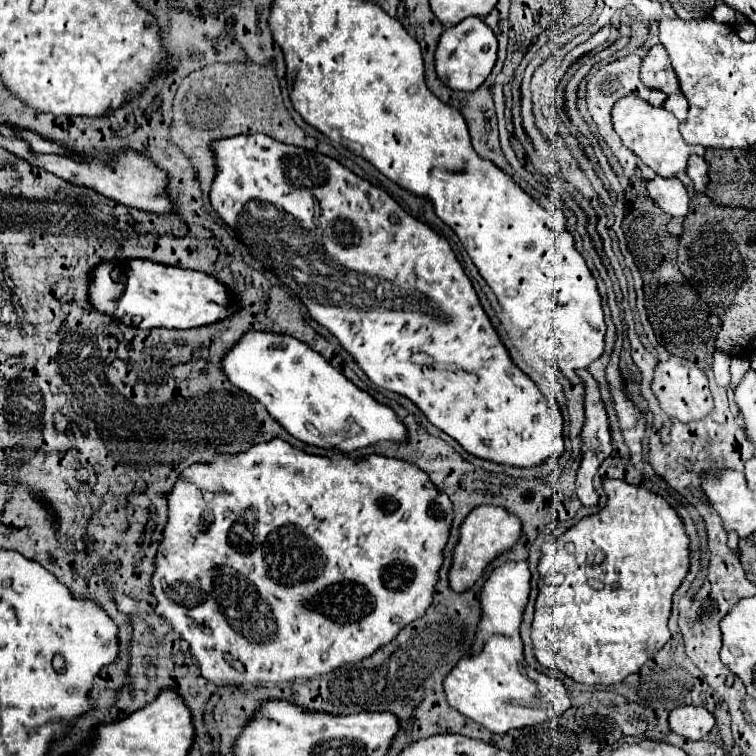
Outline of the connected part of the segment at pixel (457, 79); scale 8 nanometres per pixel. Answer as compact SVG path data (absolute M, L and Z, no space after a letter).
M470 16L460 24L446 28L442 32L442 38L436 50L438 78L442 78L442 82L446 82L446 86L450 86L452 90L464 90L464 92L478 90L478 86L482 86L482 82L490 76L496 64L496 58L498 58L496 52L498 52L498 40L494 32L484 24L482 18Z

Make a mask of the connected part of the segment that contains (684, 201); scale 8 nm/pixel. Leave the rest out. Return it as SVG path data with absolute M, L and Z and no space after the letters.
M660 178L648 182L650 198L670 216L686 216L688 214L688 192L678 178Z

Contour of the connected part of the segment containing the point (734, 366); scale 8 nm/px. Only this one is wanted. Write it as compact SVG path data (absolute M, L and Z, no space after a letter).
M734 356L731 359L730 370L732 372L730 388L734 390L741 382L744 372L750 367L750 362L747 358L742 356Z

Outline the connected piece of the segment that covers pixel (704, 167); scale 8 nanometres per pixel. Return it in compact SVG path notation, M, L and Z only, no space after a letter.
M698 154L690 156L686 174L694 180L694 190L696 192L706 192L706 186L708 186L708 164L706 164L706 160L702 156L698 156Z

